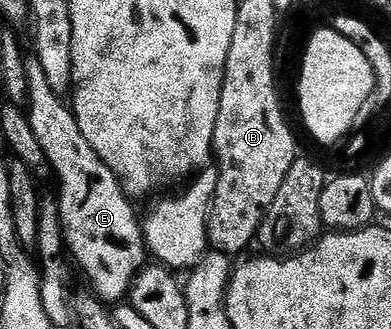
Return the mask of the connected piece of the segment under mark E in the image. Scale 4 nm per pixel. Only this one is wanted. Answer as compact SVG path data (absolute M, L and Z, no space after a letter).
M34 58L25 59L24 69L28 71L26 111L30 130L34 130L34 138L38 138L38 143L42 145L42 154L46 154L51 175L53 177L56 175L56 180L60 183L58 211L67 251L70 256L72 252L73 261L76 259L80 263L81 270L88 275L88 280L92 283L91 291L101 301L120 300L123 296L125 299L131 293L132 282L136 279L137 273L146 264L146 260L144 260L146 245L142 224L137 219L135 210L132 209L133 201L118 182L115 174L102 162L102 158L98 158L98 154L94 154L94 146L90 146L90 142L86 142L82 130L78 130L76 115L72 113L71 107L65 101L64 104L60 101L63 99L59 93L50 90L50 82L46 82L46 74L42 74L42 66L38 61Z

